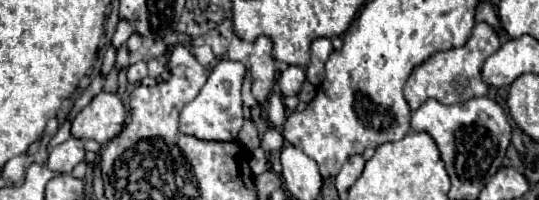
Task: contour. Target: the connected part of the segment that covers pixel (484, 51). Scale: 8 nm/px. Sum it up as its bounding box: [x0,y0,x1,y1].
[404,22,500,112]

